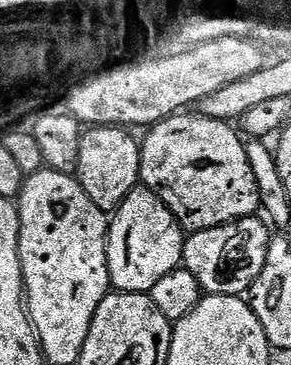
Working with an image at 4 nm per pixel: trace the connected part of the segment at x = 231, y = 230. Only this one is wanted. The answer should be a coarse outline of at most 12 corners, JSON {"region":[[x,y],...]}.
{"region":[[257,215],[191,232],[182,264],[203,293],[245,297],[272,228]]}

